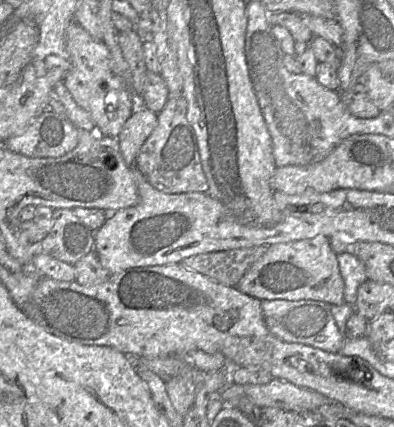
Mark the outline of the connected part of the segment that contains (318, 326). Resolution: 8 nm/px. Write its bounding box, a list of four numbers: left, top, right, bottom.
[260,300,345,353]

